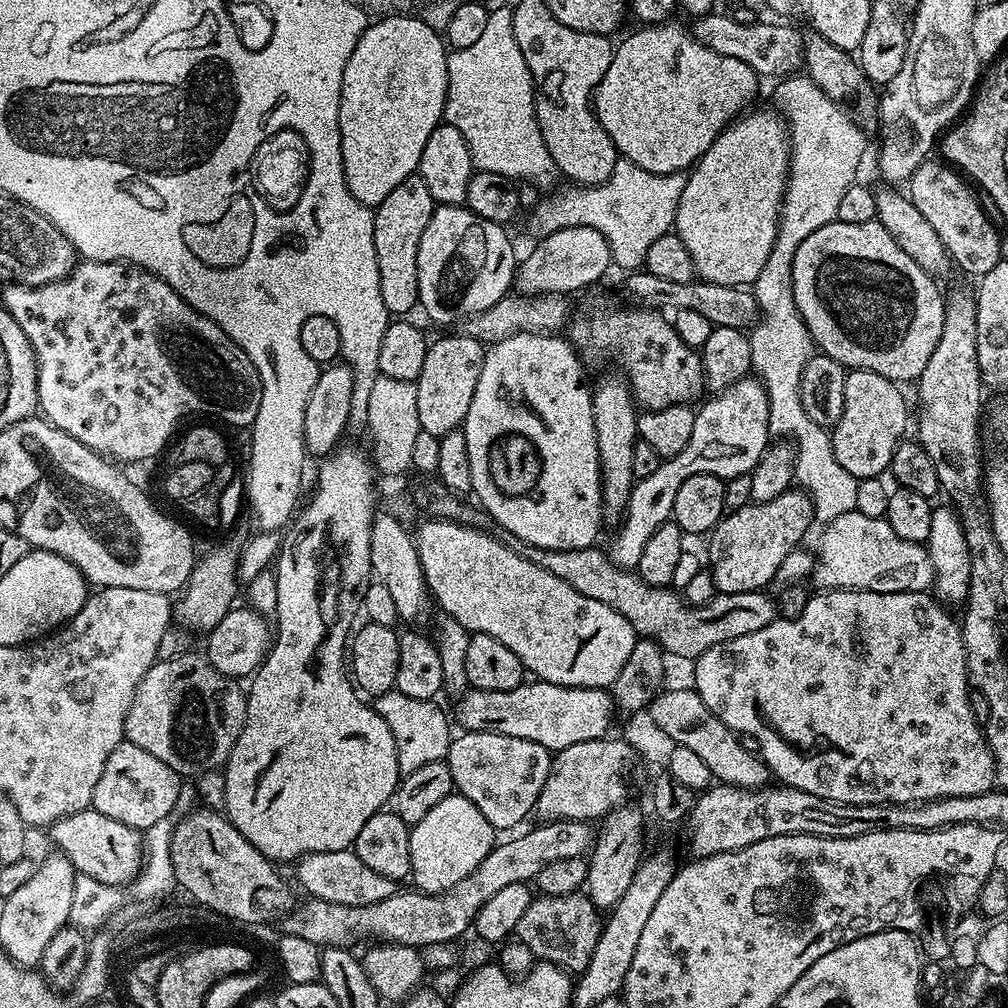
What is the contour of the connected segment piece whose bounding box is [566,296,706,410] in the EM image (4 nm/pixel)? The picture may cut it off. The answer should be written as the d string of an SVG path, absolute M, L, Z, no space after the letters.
M596 296L577 312L575 309L566 324L566 339L576 349L576 355L589 369L600 368L611 360L624 360L623 375L641 409L655 410L699 401L706 392L699 351L678 338L667 315L649 307L632 307L607 304Z

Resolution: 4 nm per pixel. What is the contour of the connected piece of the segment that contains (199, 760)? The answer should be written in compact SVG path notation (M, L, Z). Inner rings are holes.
M196 650L184 652L178 656L170 658L168 661L157 660L153 664L152 669L142 678L142 682L138 686L138 690L134 694L134 702L128 707L126 714L126 722L124 723L124 740L134 746L142 746L142 750L147 750L149 754L154 754L154 758L166 762L166 766L170 766L170 770L179 772L181 777L196 776L199 772L212 772L223 769L228 762L228 755L234 746L234 742L238 742L238 734L242 734L242 726L246 722L246 706L248 698L243 687L239 688L237 681L231 676L223 676L218 670L214 670L212 663L208 661L207 655L196 653Z

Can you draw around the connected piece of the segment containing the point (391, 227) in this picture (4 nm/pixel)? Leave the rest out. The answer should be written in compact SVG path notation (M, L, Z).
M418 174L406 177L374 210L374 254L378 254L378 282L382 286L382 302L393 317L404 318L420 302L418 290L418 242L438 205L432 199L426 182Z

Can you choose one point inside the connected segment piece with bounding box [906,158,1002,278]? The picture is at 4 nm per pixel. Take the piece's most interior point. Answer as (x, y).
(941, 193)

